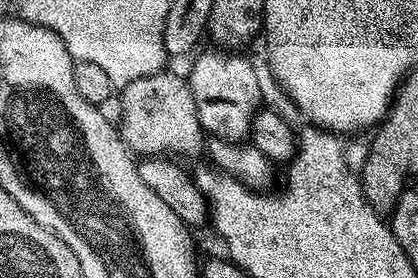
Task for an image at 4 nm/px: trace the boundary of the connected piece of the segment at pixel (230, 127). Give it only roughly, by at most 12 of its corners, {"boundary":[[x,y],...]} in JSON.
{"boundary":[[201,49],[186,74],[205,135],[249,137],[260,78],[240,55]]}

